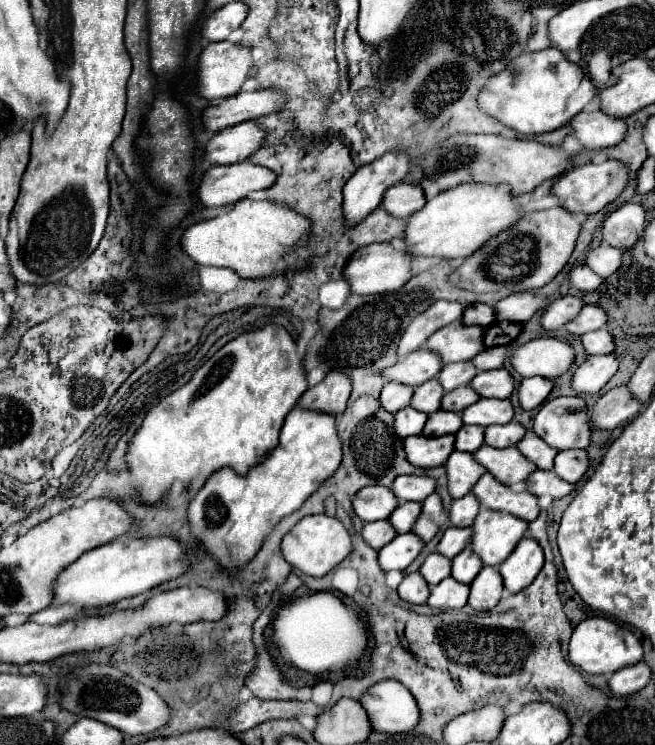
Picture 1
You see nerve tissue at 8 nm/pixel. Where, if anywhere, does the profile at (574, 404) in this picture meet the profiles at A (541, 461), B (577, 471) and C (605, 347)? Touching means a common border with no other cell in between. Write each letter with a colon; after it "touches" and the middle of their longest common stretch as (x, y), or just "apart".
A: touches (544, 440)
B: touches (572, 448)
C: apart

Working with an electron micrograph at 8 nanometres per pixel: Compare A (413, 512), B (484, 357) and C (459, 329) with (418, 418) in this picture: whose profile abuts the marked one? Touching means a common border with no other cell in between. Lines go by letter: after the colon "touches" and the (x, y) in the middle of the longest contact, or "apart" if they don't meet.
A: apart
B: apart
C: apart

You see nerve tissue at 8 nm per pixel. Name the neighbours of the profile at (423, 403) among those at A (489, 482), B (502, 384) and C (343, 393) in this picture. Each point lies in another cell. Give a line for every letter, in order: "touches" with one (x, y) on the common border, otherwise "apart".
A: apart
B: apart
C: apart

